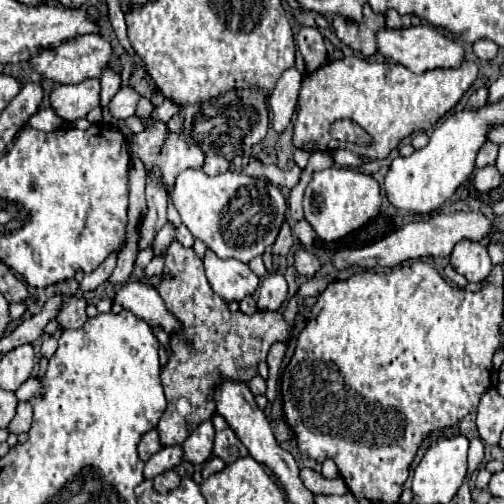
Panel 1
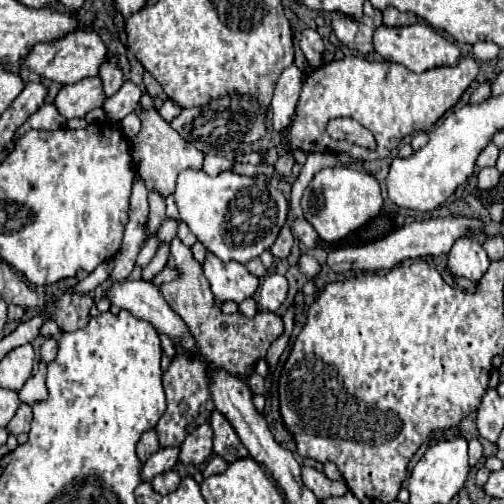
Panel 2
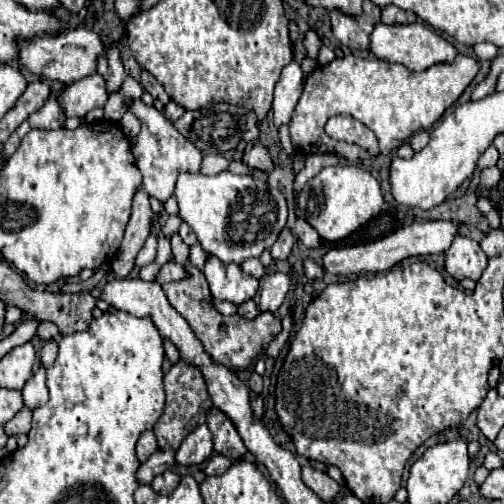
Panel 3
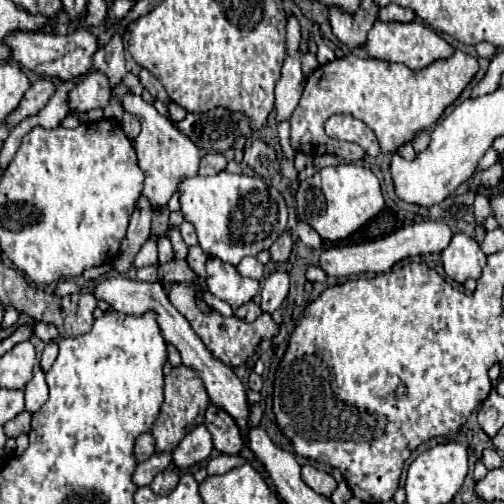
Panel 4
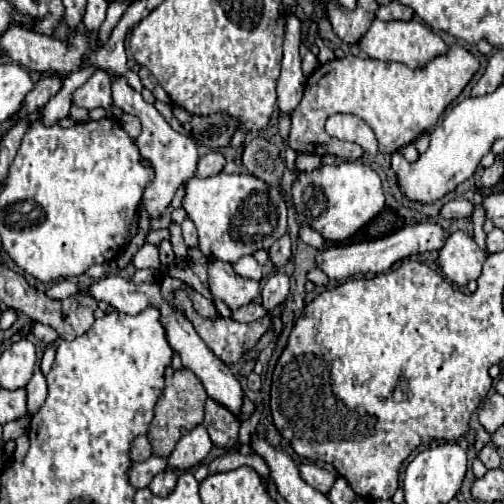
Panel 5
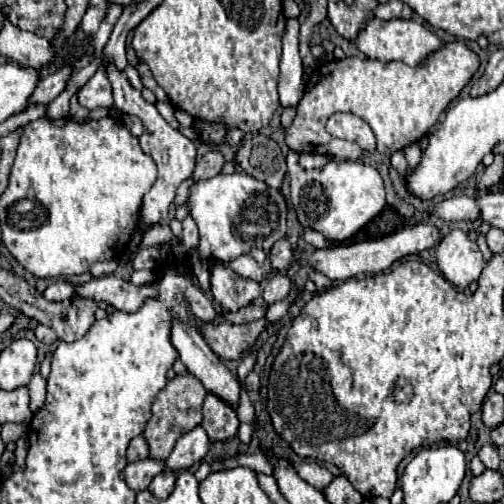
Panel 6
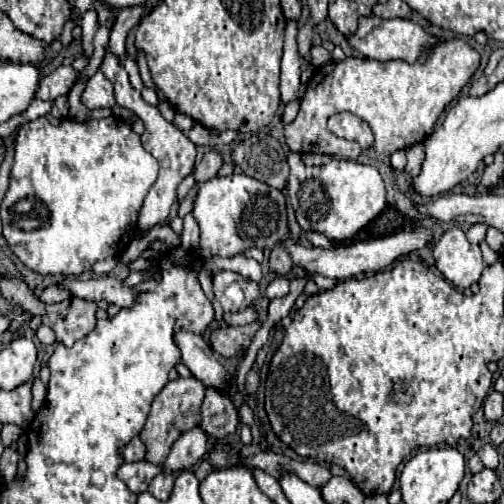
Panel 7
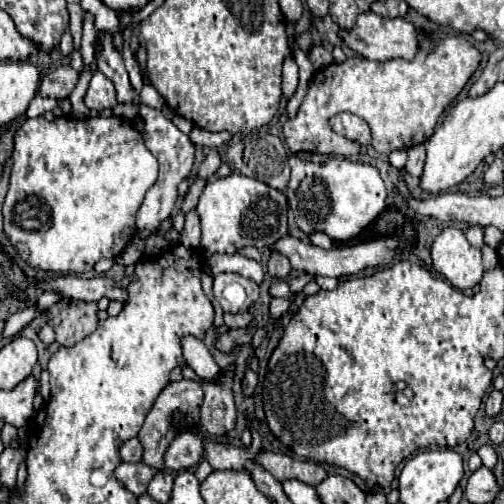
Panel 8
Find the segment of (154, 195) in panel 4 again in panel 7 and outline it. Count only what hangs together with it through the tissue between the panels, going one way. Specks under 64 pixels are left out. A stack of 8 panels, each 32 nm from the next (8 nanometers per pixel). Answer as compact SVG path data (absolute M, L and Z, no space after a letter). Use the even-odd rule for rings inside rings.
M108 54L104 56L102 60L102 66L100 70L106 74L106 78L112 82L114 86L114 98L116 98L116 104L122 106L122 108L128 108L134 116L138 116L142 122L144 122L144 134L140 136L142 138L142 146L146 152L150 152L156 160L158 160L158 166L160 166L160 174L158 174L158 180L154 182L154 186L150 188L150 192L146 194L144 198L144 204L142 204L142 210L140 210L140 218L138 218L138 228L140 230L150 230L152 226L164 222L168 218L168 212L170 212L170 206L174 204L176 200L176 188L178 184L192 174L194 170L194 158L196 158L196 146L184 136L182 130L178 130L176 126L172 126L170 122L166 122L162 118L162 114L158 112L156 106L150 106L142 100L140 92L132 88L132 84L128 82L128 74L126 70L120 66L118 58Z

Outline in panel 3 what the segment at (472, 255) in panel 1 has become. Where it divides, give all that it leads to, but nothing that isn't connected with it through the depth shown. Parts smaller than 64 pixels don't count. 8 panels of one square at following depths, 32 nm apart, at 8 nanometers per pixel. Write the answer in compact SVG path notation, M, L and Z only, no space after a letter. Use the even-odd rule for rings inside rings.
M456 236L450 250L446 252L446 272L456 278L470 278L478 280L488 266L488 256L480 248L478 242L470 240L468 236Z

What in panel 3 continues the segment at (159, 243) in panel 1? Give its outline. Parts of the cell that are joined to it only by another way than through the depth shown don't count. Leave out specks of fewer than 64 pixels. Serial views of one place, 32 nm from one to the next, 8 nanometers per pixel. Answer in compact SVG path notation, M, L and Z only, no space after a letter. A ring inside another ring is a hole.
M170 216L164 224L162 224L162 236L164 238L172 238L172 234L180 228L180 224L182 224L182 220L180 220L180 216Z

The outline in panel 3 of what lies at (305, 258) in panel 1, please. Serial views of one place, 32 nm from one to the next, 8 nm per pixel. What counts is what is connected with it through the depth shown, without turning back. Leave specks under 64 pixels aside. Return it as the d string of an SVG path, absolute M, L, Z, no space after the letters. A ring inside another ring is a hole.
M306 258L306 260L304 260L304 274L306 274L308 280L316 280L316 278L322 278L324 270L322 270L322 266L318 266L312 258Z

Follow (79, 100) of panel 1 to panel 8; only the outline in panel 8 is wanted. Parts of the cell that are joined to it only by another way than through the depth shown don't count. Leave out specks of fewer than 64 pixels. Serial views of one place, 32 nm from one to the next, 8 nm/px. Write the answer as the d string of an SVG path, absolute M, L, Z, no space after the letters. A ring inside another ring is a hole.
M94 72L88 92L84 96L84 104L92 110L106 110L106 108L114 108L118 104L114 84L102 72Z

